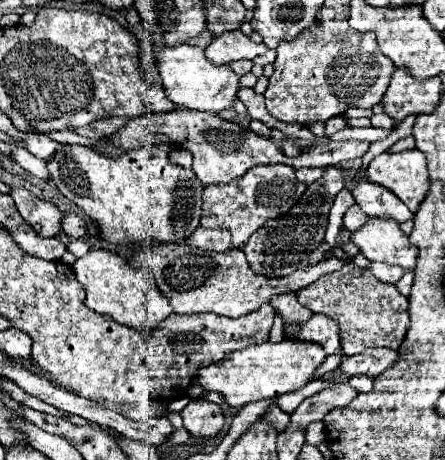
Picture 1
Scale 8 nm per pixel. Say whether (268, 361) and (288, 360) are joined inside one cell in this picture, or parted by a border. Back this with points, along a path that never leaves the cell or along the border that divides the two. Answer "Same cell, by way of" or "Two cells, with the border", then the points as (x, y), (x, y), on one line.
Same cell, by way of (278, 361)

